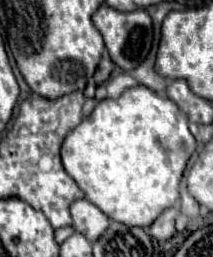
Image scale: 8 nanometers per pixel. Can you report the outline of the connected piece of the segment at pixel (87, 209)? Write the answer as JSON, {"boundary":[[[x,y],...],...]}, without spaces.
{"boundary":[[[82,199],[76,201],[72,205],[72,219],[74,219],[74,229],[78,233],[82,233],[88,241],[98,241],[98,237],[102,237],[102,233],[108,229],[110,219],[90,201]]]}

